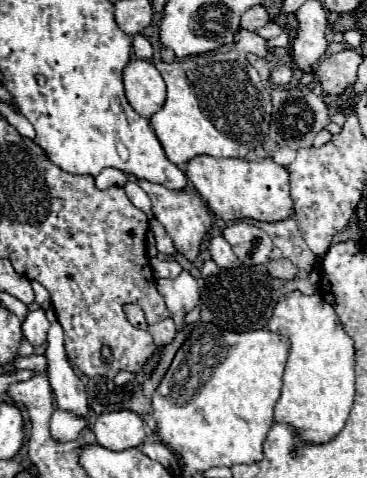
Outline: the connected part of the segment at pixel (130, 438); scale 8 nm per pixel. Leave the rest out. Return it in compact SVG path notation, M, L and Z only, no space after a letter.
M134 411L102 413L92 425L96 441L112 451L124 451L142 445L146 433L142 417Z

